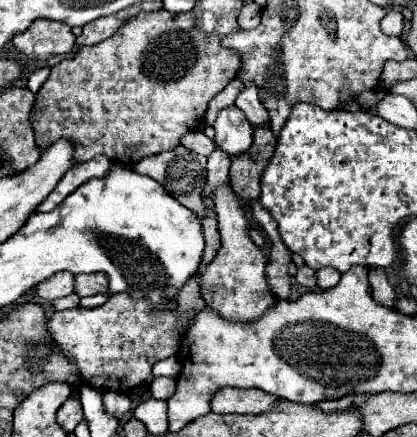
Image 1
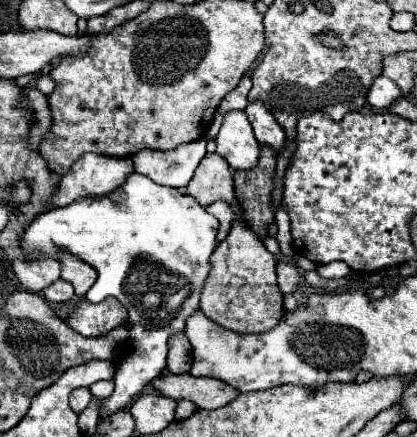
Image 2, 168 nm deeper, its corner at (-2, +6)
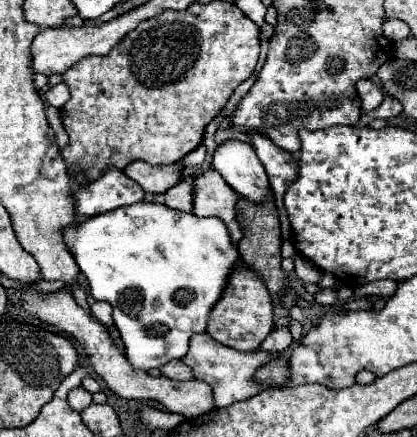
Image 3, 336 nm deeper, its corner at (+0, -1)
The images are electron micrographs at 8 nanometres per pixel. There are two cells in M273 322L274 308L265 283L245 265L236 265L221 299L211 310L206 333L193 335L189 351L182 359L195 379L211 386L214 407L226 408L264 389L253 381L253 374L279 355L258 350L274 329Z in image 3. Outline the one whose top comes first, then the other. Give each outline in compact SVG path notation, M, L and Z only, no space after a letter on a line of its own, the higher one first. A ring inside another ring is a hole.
M238 264L231 274L228 284L209 315L206 333L217 343L240 352L257 351L262 342L274 329L274 308L271 295L261 278L245 265Z
M200 333L193 335L191 338L189 351L183 357L182 362L191 368L195 379L207 382L211 386L214 407L219 409L244 401L246 398L251 398L261 392L264 387L253 381L253 374L261 366L267 364L270 358L278 355L278 353L269 353L258 349L252 352L240 352L217 343L217 340L211 338L207 333Z

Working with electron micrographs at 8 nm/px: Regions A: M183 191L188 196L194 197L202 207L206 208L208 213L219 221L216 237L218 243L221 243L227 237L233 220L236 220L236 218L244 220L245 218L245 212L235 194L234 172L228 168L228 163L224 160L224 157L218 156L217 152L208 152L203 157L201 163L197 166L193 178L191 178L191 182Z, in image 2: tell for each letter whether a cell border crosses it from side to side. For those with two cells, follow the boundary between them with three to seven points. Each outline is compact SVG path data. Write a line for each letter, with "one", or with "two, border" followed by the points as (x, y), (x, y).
A: two, border (206, 208), (217, 200), (224, 200), (232, 208), (236, 217)

